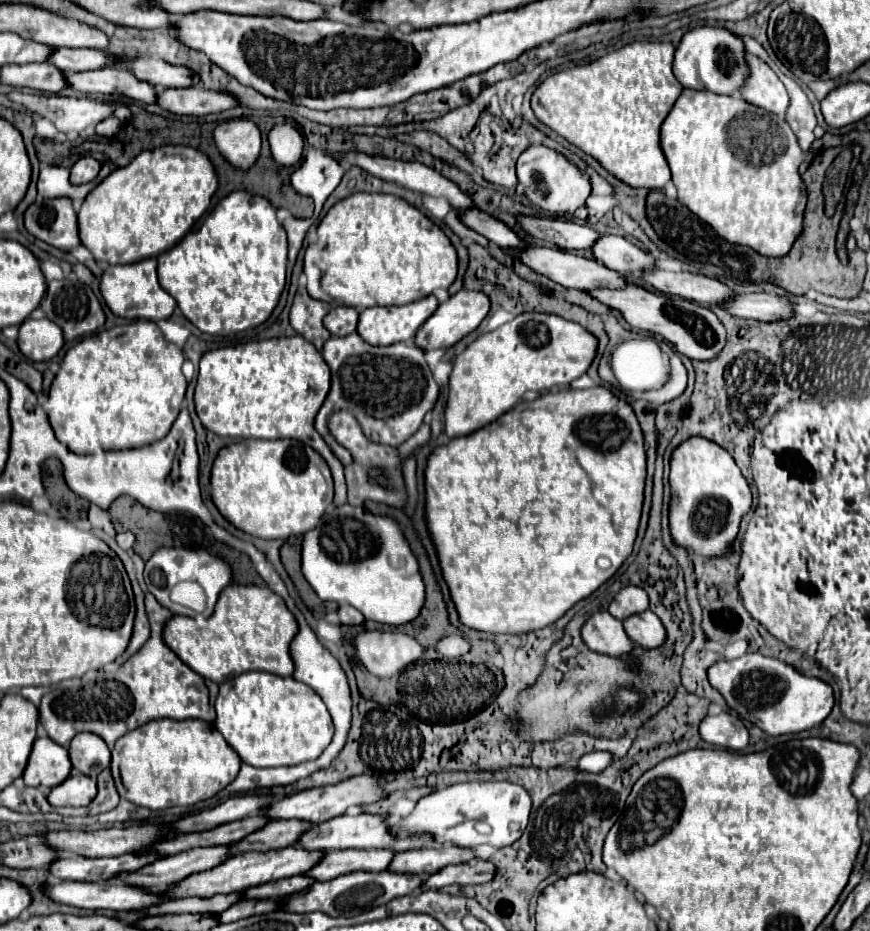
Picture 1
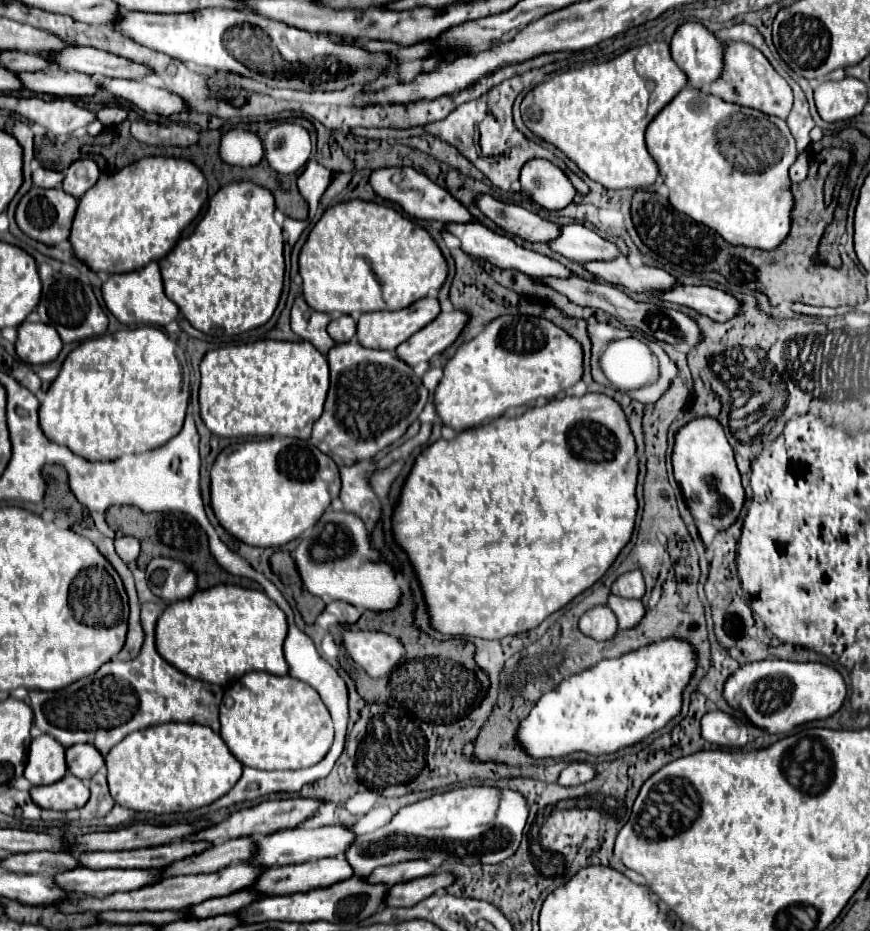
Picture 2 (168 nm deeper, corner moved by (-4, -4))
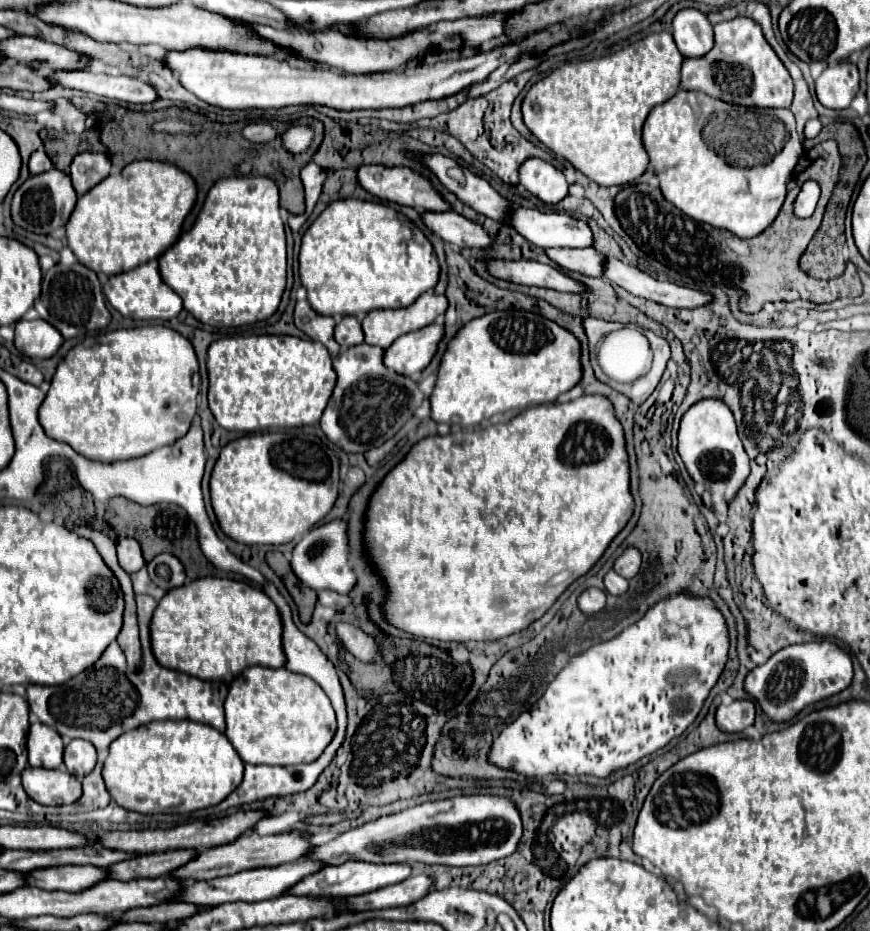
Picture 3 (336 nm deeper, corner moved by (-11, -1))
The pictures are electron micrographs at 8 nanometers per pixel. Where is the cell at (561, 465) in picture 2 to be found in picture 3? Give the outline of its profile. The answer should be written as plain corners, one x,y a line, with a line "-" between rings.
587,394
563,404
527,408
509,422
495,424
485,430
470,432
454,427
447,436
429,436
417,442
405,460
397,464
373,492
365,520
365,544
371,562
387,582
389,596
385,602
385,616
393,626
419,638
443,642
485,642
521,632
539,620
579,576
585,576
599,562
613,538
627,526
633,510
635,500
629,488
629,460
623,426
615,416
615,408
609,398
601,394

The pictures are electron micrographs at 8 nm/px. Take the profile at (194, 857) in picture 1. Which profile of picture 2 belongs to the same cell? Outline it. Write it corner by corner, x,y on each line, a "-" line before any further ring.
86,867
70,869
68,873
58,873
58,877
54,877
56,885
66,889
68,893
80,893
80,895
90,895
90,897
106,897
118,891
134,891
144,885
156,883
160,879
162,875
158,869
86,869

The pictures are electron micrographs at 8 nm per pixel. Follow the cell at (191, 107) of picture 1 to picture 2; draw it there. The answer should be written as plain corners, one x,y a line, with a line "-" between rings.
102,77
98,79
98,85
102,85
102,91
114,95
114,97
124,97
126,101
134,103
142,111
148,113
158,113
158,115
172,115
178,111
188,111
186,103
178,97
172,95
166,89
154,87
144,81
132,81
132,79
108,79

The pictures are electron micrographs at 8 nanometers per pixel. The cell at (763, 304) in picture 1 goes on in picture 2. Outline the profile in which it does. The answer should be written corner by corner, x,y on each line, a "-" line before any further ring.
676,285
674,289
668,289
666,293
654,293
660,301
668,301
674,305
690,307
696,313
702,313
714,321
728,321
738,313
740,301
732,295
714,289
714,287
688,287
688,285

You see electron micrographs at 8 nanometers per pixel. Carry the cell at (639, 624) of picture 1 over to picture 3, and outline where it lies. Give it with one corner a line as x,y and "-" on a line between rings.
611,570
611,572
605,576
605,588
607,588
607,592
613,594
613,596
623,596
623,594
629,590
629,582

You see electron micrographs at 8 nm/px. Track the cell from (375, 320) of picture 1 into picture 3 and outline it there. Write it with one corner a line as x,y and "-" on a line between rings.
425,292
409,308
373,310
363,318
365,342
389,348
399,336
421,330
433,324
447,310
447,298
435,292

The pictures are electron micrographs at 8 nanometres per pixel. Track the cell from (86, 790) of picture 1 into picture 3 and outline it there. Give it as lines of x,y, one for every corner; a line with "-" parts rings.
37,770
23,772
23,788
35,802
43,806
73,804
81,798
81,782
67,770

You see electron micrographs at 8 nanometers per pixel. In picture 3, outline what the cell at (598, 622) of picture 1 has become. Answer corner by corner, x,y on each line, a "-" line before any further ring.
589,588
589,590
585,590
579,598
577,598
577,602
579,602
579,608
581,608
581,612
583,614
597,614
597,612
601,612
603,608
605,608
605,592
603,590
599,590
599,588

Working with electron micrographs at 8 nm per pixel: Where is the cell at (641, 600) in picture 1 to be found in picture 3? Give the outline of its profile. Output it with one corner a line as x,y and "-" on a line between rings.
627,548
627,550
617,558
613,570
615,570
619,576
627,578
627,580
635,578
635,576
639,574
639,570
641,570
641,554
639,554
639,550

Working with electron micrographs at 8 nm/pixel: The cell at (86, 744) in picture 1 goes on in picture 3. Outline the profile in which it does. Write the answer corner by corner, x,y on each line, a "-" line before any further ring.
71,740
67,746
65,746
65,766
67,770
77,776
77,778
83,778
87,776
95,764
97,764
97,750
91,742
85,742
85,740

